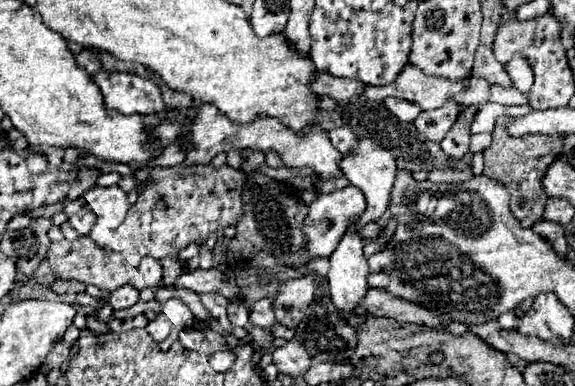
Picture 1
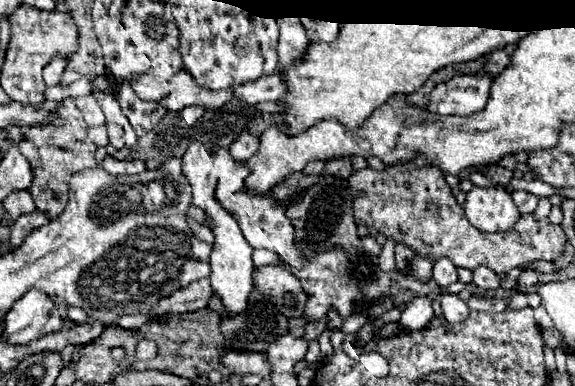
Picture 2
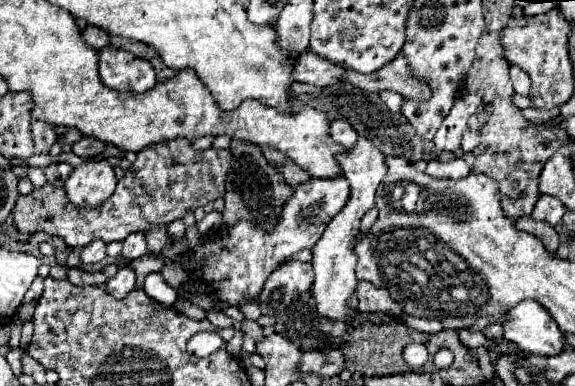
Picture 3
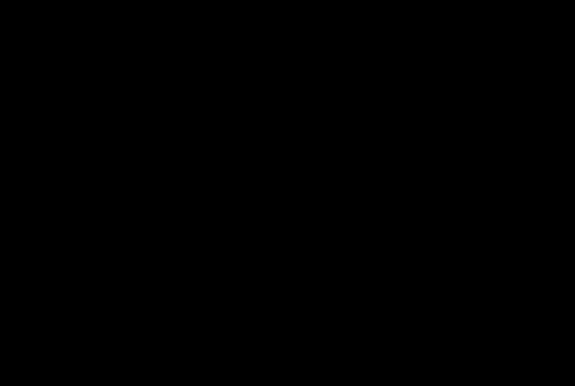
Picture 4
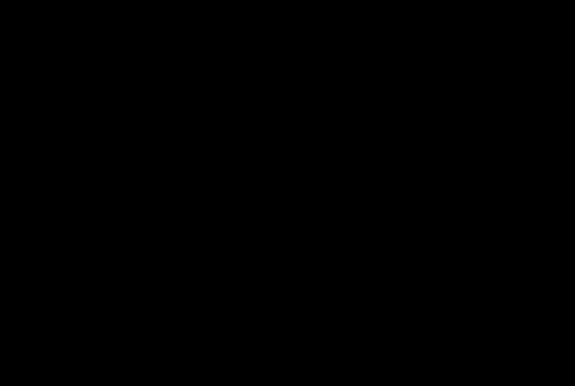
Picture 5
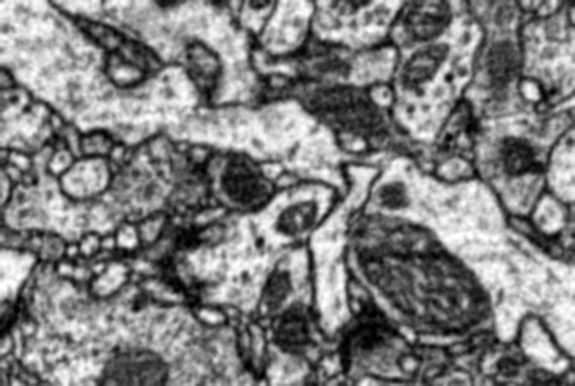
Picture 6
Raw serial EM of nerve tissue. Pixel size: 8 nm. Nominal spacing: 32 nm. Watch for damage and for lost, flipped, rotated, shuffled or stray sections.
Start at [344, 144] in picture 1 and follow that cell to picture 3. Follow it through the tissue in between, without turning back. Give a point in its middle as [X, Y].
[341, 131]

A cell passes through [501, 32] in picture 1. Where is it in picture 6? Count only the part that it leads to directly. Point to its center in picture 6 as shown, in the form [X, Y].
[551, 48]

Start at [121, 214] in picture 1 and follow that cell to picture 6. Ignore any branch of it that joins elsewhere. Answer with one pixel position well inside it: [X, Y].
[89, 177]

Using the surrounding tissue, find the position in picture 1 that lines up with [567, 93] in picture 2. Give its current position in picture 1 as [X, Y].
[22, 93]

